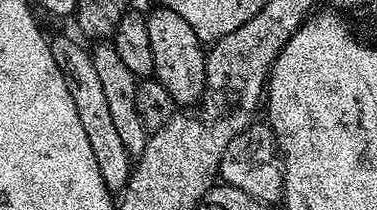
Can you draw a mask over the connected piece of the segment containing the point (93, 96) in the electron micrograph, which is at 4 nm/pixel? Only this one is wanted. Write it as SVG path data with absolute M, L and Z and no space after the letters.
M52 36L50 50L57 66L64 74L68 94L75 103L76 114L79 115L84 134L87 135L91 145L92 155L96 157L96 166L100 166L100 178L104 178L111 193L121 193L130 180L132 156L124 149L120 134L117 133L112 117L109 116L108 102L105 101L104 90L101 88L100 78L97 77L96 66L90 58L90 52L68 36Z

